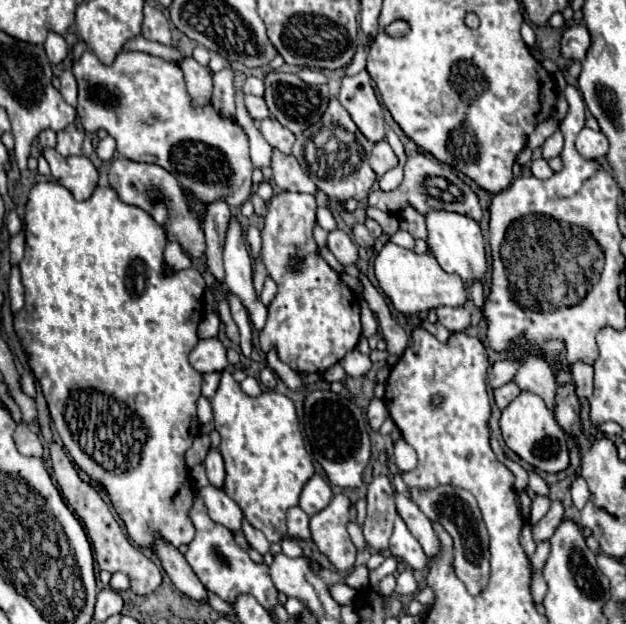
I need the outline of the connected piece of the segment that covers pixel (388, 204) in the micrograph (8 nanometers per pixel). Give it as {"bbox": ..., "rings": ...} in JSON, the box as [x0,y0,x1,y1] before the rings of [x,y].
{"bbox":[369,154,481,222],"rings":[[[413,154],[407,158],[405,178],[397,190],[393,190],[393,192],[373,190],[369,194],[369,206],[375,206],[383,212],[397,214],[405,204],[413,204],[421,214],[425,214],[429,210],[449,210],[449,212],[469,216],[475,222],[481,220],[481,204],[479,204],[477,194],[457,176],[457,172],[449,164],[437,162],[429,154]]]}

